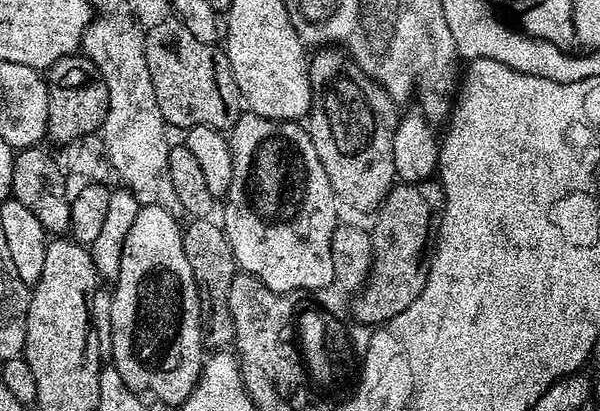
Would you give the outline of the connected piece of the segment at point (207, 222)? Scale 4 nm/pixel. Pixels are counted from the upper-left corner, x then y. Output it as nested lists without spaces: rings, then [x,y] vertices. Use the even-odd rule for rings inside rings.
[[[207,217],[189,220],[183,226],[182,247],[186,251],[186,259],[192,268],[196,290],[200,296],[200,312],[202,314],[202,328],[204,344],[209,350],[224,351],[233,344],[235,339],[234,321],[231,319],[227,296],[230,295],[231,281],[237,275],[238,266],[228,236],[224,234],[223,224]]]

